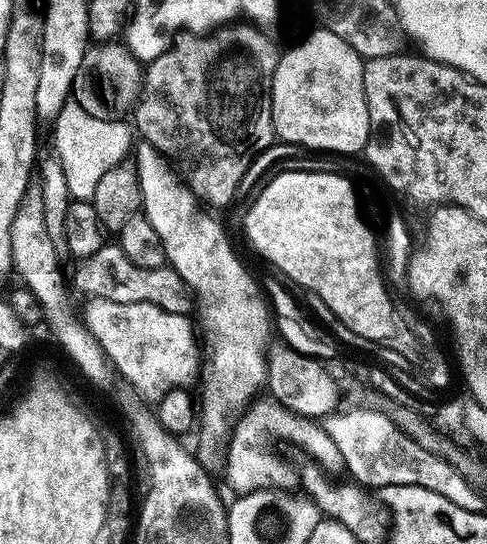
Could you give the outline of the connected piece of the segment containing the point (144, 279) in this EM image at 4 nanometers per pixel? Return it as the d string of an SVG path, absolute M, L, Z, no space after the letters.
M104 243L96 255L79 260L77 265L72 285L79 294L86 293L87 298L99 297L112 303L152 303L164 311L184 314L191 312L192 297L184 288L180 273L166 265L155 269L136 267L136 263L132 263L132 259L128 259L128 255L124 255L116 243Z

